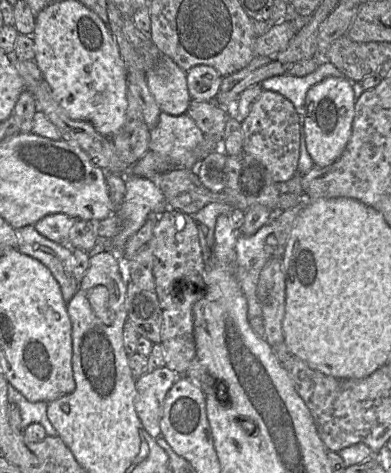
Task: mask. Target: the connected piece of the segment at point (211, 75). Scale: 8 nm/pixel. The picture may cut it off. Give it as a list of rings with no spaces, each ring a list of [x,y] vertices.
[[[198,65],[187,72],[187,86],[194,101],[213,101],[220,89],[223,77],[213,67]]]

